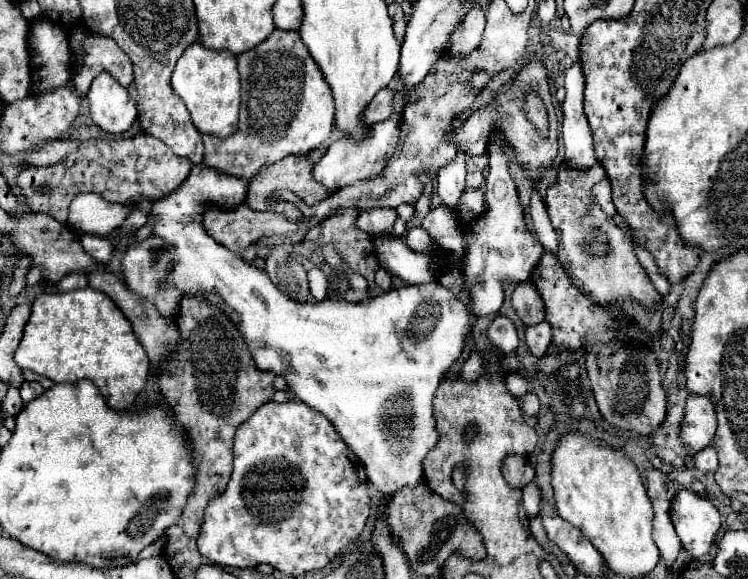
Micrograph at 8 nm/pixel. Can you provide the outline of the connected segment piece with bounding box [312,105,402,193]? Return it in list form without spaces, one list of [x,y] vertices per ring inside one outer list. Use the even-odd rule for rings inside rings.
[[[398,105],[396,107],[396,113],[384,121],[384,123],[376,123],[370,127],[370,137],[362,139],[362,141],[354,141],[350,137],[340,137],[338,141],[330,143],[326,155],[312,167],[312,175],[314,175],[314,181],[318,181],[320,185],[324,185],[330,193],[354,183],[354,181],[362,181],[362,179],[368,179],[370,175],[378,175],[382,173],[382,169],[386,167],[388,159],[392,157],[396,145],[398,145],[398,139],[400,139],[400,111]]]

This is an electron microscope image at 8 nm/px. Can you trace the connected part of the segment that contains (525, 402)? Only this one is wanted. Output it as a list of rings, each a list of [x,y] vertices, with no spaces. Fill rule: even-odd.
[[[526,394],[521,399],[521,408],[528,416],[536,417],[540,411],[540,400],[535,394]]]

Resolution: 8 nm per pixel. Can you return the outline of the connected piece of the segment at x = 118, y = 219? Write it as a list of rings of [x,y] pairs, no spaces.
[[[82,193],[70,203],[68,227],[78,235],[108,235],[122,225],[128,213],[124,205],[110,205],[96,193]]]

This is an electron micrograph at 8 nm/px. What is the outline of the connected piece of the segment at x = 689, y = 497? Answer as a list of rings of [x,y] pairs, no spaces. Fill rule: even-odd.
[[[682,489],[672,501],[670,517],[672,523],[676,523],[676,533],[682,541],[682,547],[694,559],[702,559],[710,551],[720,529],[718,509],[708,499]]]

